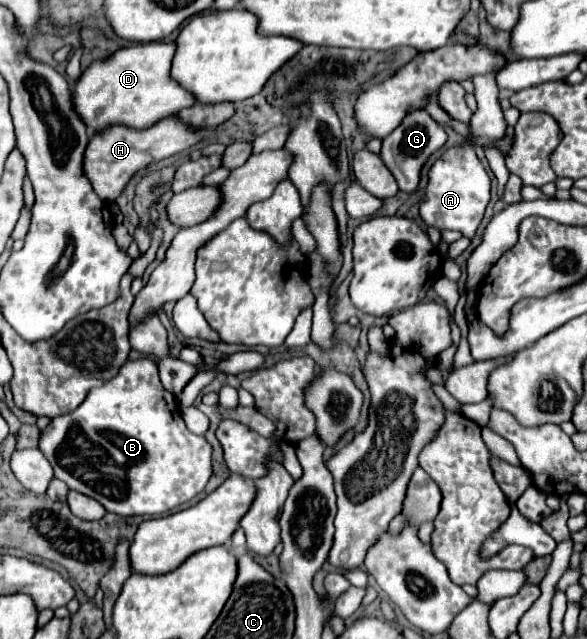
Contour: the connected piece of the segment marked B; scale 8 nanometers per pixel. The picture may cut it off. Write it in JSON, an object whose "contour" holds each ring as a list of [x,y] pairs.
{"contour":[[[144,358],[144,360],[134,360],[134,362],[126,362],[126,364],[120,368],[120,372],[116,374],[116,378],[108,380],[104,386],[100,386],[100,388],[96,388],[96,390],[90,390],[90,392],[88,392],[88,398],[86,398],[74,412],[54,418],[54,420],[44,428],[44,432],[40,434],[40,450],[44,452],[44,456],[48,458],[48,462],[52,464],[56,478],[62,480],[62,482],[66,482],[68,490],[86,494],[86,496],[98,500],[108,512],[120,514],[120,516],[140,516],[140,514],[154,516],[154,514],[168,512],[168,510],[176,508],[178,504],[184,504],[184,502],[192,500],[196,494],[200,494],[200,492],[204,490],[204,486],[208,484],[210,476],[212,476],[212,446],[206,442],[204,436],[196,436],[196,434],[192,434],[192,432],[186,428],[186,424],[184,424],[182,416],[180,416],[180,406],[178,406],[176,398],[162,388],[156,362],[154,362],[154,360],[148,360],[148,358]]]}

